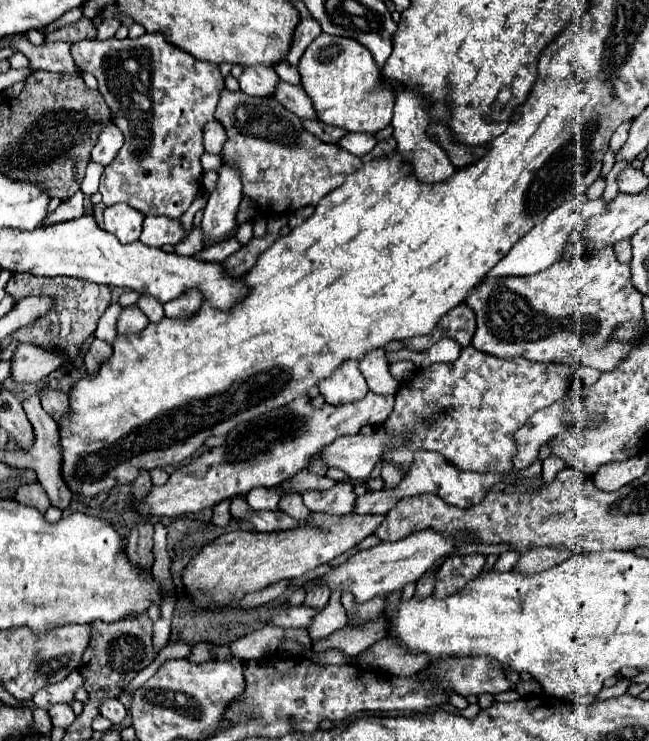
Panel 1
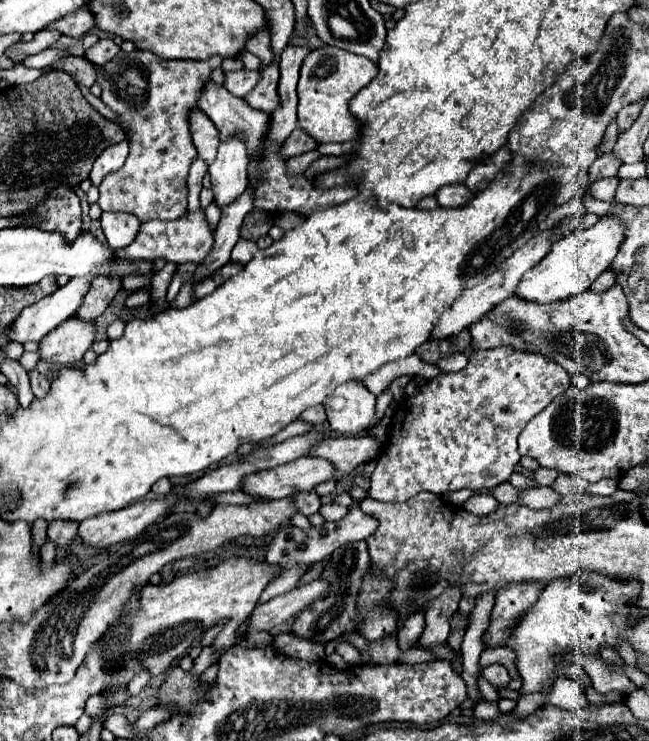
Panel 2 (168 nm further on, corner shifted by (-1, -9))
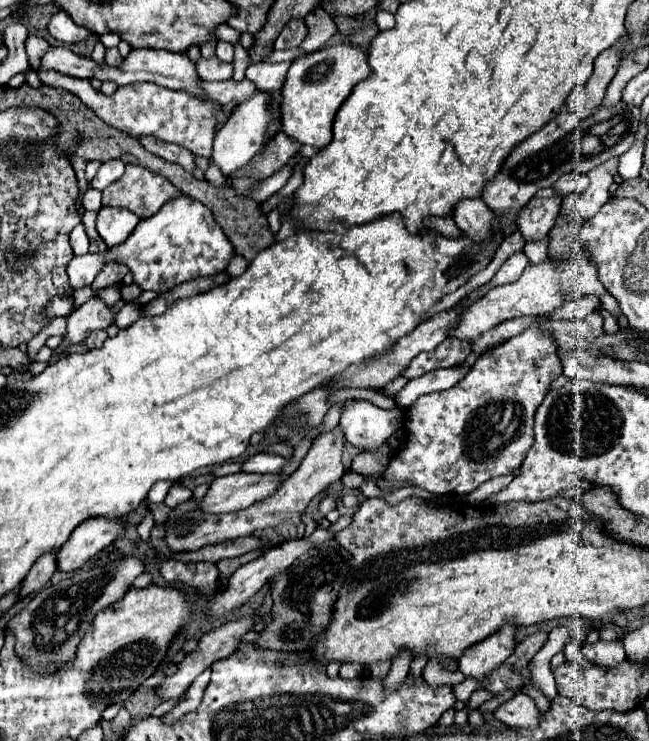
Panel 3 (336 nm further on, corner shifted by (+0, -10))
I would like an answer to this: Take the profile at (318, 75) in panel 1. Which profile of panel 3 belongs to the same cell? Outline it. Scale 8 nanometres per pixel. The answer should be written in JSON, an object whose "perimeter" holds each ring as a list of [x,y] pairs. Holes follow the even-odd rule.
{"perimeter":[[[350,44],[328,46],[292,62],[280,90],[280,132],[288,134],[300,144],[324,148],[332,140],[334,114],[340,104],[350,96],[352,88],[370,74],[366,54]]]}

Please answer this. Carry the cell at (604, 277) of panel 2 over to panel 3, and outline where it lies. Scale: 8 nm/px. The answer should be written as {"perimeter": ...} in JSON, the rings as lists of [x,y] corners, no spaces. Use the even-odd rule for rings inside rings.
{"perimeter":[[[584,296],[584,298],[576,300],[576,302],[564,302],[564,306],[560,306],[560,310],[554,310],[552,314],[542,316],[542,318],[540,318],[540,326],[530,326],[530,328],[526,328],[524,332],[520,332],[518,336],[514,336],[514,338],[510,338],[510,340],[506,340],[506,342],[494,346],[492,350],[484,352],[484,354],[476,360],[476,364],[472,366],[472,370],[470,370],[454,388],[444,390],[444,392],[432,392],[432,394],[420,396],[420,398],[406,410],[408,444],[406,444],[406,448],[398,454],[398,458],[392,458],[392,462],[390,462],[390,466],[388,466],[386,474],[384,474],[384,478],[388,478],[388,480],[410,480],[414,486],[418,486],[418,488],[422,488],[422,490],[426,490],[426,492],[430,492],[430,494],[468,494],[468,492],[472,492],[474,488],[478,488],[482,482],[486,482],[486,480],[490,480],[490,478],[496,478],[496,476],[502,476],[502,474],[512,474],[512,470],[516,470],[516,468],[522,464],[526,452],[532,448],[532,442],[534,442],[534,430],[532,430],[532,428],[534,428],[534,414],[536,414],[536,408],[542,404],[544,396],[548,394],[550,382],[554,382],[554,380],[562,374],[560,358],[558,358],[558,354],[556,354],[556,340],[554,340],[554,336],[552,336],[550,332],[546,334],[544,322],[548,322],[548,320],[550,320],[550,322],[554,322],[554,320],[584,320],[590,312],[594,312],[594,308],[596,308],[598,304],[600,304],[600,298],[596,298],[596,296]]]}

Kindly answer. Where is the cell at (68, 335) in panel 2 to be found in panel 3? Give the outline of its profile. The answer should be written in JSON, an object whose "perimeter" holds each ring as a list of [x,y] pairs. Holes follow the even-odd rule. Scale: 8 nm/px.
{"perimeter":[[[90,298],[86,304],[82,304],[78,310],[74,310],[68,316],[68,334],[66,338],[74,344],[80,344],[86,340],[88,332],[108,328],[114,322],[112,308],[104,304],[102,298]]]}

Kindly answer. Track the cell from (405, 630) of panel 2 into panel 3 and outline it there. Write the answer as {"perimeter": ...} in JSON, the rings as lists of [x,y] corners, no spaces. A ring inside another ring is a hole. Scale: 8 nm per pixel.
{"perimeter":[[[408,652],[398,654],[398,658],[396,658],[394,664],[392,664],[390,674],[384,678],[384,690],[392,692],[392,690],[396,690],[396,686],[400,686],[400,682],[404,682],[404,678],[408,676],[410,662],[412,662],[412,658],[408,656]]]}

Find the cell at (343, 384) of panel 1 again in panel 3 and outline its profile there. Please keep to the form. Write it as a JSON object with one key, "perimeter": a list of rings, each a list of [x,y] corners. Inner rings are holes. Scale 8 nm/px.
{"perimeter":[[[356,400],[346,406],[340,426],[352,446],[362,452],[372,452],[400,428],[400,416],[404,418],[404,412],[382,410],[368,400]]]}

